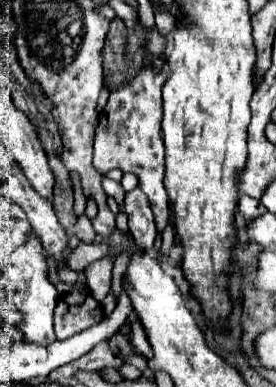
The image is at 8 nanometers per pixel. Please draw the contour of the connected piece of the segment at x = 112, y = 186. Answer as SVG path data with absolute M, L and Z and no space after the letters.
M103 178L103 188L105 188L105 192L107 192L109 196L117 198L119 210L125 212L124 207L125 190L123 190L121 182L115 182L115 180L109 180L109 178Z

